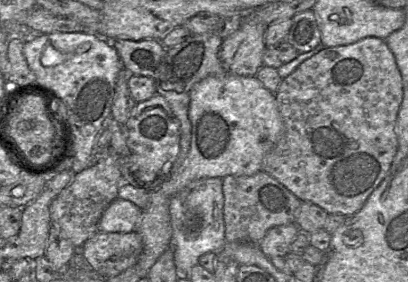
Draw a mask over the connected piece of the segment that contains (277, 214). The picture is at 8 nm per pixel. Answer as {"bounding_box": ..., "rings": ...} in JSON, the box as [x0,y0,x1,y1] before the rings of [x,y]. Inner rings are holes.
{"bounding_box":[222,170,301,244],"rings":[[[264,170],[250,176],[225,176],[222,181],[223,218],[227,243],[258,244],[270,228],[295,222],[301,201]]]}

